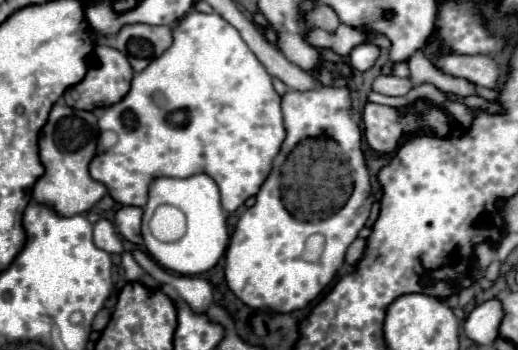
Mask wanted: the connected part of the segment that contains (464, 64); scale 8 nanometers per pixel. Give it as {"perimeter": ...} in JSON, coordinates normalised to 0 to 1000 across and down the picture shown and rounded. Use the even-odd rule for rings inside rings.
{"perimeter":[[[853,160],[853,183],[838,183],[861,211],[900,223],[923,246],[961,246],[961,183],[946,160]]]}

